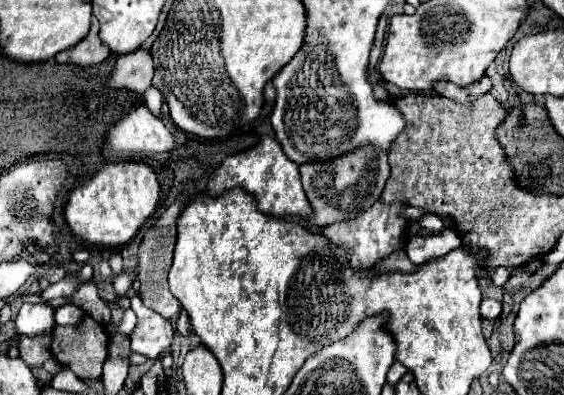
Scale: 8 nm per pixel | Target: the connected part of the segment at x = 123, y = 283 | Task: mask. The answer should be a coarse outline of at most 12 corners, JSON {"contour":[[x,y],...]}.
{"contour":[[122,271],[112,281],[120,297],[128,293],[136,271]]}

